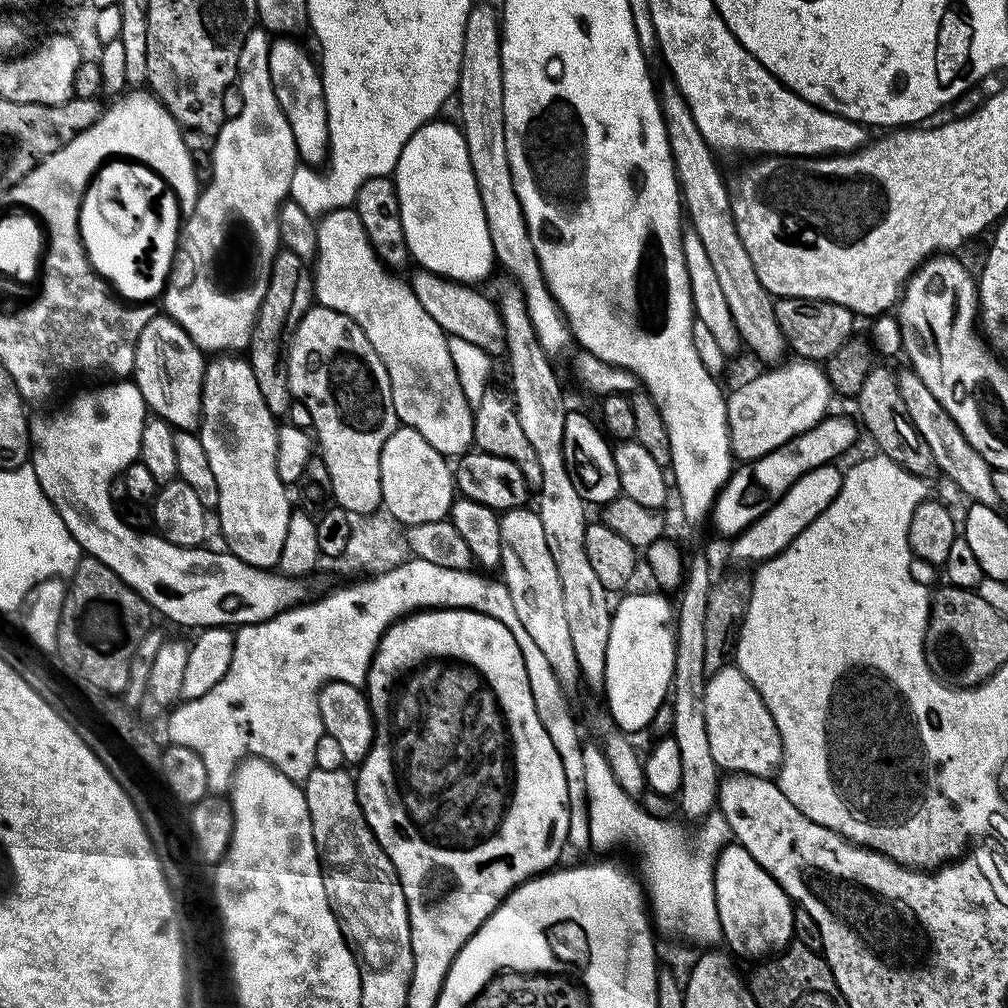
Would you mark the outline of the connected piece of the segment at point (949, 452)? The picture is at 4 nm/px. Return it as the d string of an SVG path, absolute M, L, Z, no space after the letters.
M911 370L896 372L896 382L898 391L902 396L903 404L906 406L910 416L910 422L917 428L918 434L925 440L926 446L930 446L930 451L934 453L934 462L941 473L945 472L950 479L956 483L956 488L960 492L965 492L969 501L977 504L985 504L991 508L999 505L998 490L994 490L993 468L988 465L984 453L974 450L970 442L958 430L954 418L946 414L942 402L926 390L926 382L918 378L918 374Z

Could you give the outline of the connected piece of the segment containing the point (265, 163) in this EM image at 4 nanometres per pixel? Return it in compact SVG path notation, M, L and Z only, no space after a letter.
M252 110L238 114L238 118L233 120L225 119L224 125L221 126L220 132L216 136L216 145L212 148L210 165L212 184L205 183L203 185L200 197L196 199L196 205L191 208L183 221L183 231L178 237L178 259L172 265L172 272L168 275L168 282L164 285L162 293L163 311L171 320L178 322L178 326L182 326L182 330L186 330L186 334L190 334L190 338L200 347L201 352L205 354L236 354L247 349L248 342L252 339L252 327L256 325L256 319L260 313L262 298L266 298L266 286L268 285L268 276L272 273L272 263L277 252L282 248L279 234L279 208L289 199L291 178L294 177L297 165L296 143L288 124L283 122L272 124L270 117L255 116Z

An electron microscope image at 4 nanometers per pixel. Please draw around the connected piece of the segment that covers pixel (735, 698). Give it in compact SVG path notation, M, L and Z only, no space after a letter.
M727 664L722 670L709 675L703 706L710 752L723 771L768 776L779 767L783 752L773 715L740 668Z

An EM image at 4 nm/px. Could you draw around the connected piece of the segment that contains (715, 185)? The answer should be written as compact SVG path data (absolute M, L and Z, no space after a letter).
M671 82L659 85L658 99L660 111L664 114L664 125L668 131L668 145L672 151L672 165L676 167L676 181L680 184L680 198L683 209L686 211L687 221L698 234L698 239L710 258L712 269L714 269L718 282L722 289L722 295L726 297L726 303L730 305L730 314L734 317L734 326L738 326L738 334L741 343L756 354L766 365L774 366L783 361L786 353L784 335L778 326L776 317L776 306L774 298L758 282L758 270L754 270L754 262L750 262L750 254L746 254L746 246L742 246L742 238L738 238L738 226L734 222L732 213L732 194L729 185L724 185L724 176L716 166L712 149L702 138L678 86Z

